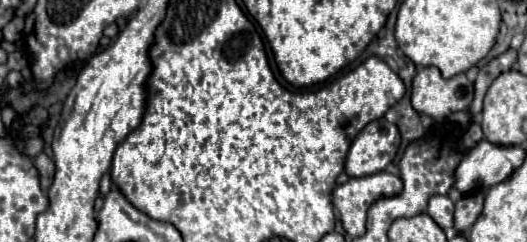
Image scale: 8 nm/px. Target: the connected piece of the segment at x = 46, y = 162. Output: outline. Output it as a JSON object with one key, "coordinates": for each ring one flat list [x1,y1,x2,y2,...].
{"coordinates":[[39,153,35,157,35,167,39,169,39,175,41,175,41,189,47,193,49,187,51,187,51,181,53,181,53,175,55,175,55,163,51,157,47,157,45,153]]}

